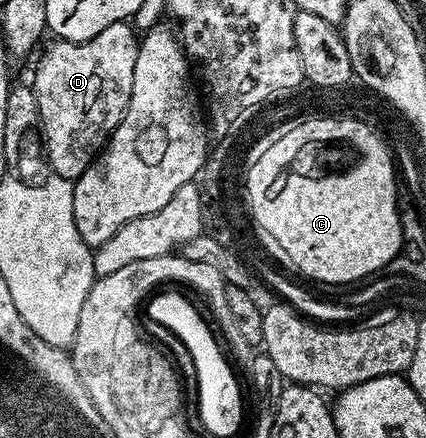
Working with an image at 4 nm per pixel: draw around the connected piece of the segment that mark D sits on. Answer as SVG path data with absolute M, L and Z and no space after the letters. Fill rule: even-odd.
M132 22L107 25L103 33L95 33L82 43L66 39L53 41L45 56L37 63L31 86L35 101L39 101L39 135L47 152L47 163L52 174L76 181L104 152L109 136L120 125L131 101L131 85L135 85L135 57L139 46L138 32L133 32Z

